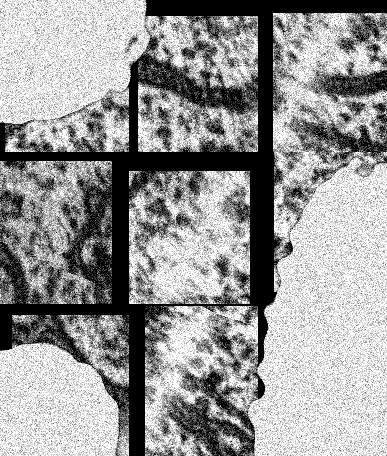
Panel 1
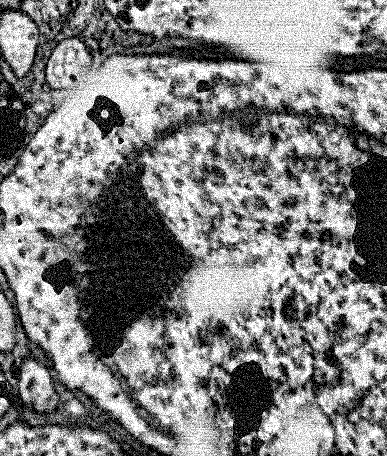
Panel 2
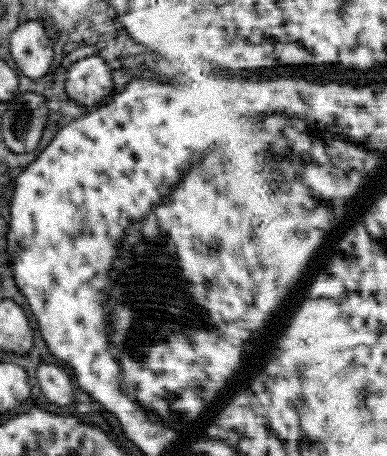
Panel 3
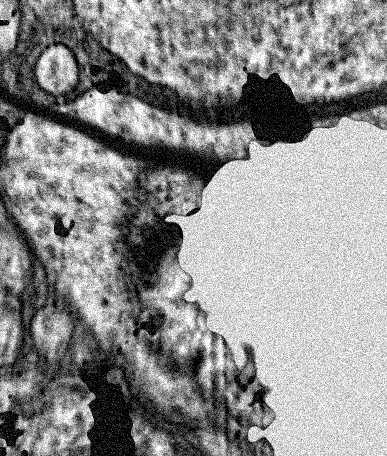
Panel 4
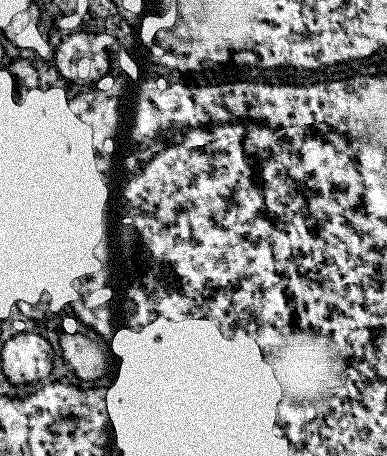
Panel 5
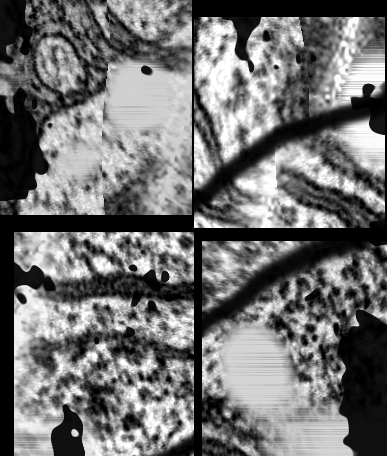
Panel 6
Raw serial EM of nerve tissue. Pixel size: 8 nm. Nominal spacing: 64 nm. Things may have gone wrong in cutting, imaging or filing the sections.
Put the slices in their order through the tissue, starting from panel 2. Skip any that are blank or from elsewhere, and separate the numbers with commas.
2, 6, 3, 5, 4, 1

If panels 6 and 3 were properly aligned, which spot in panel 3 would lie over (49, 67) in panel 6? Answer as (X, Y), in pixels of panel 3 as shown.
(78, 87)

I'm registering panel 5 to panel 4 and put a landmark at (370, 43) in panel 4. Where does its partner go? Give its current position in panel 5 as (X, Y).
(344, 20)

